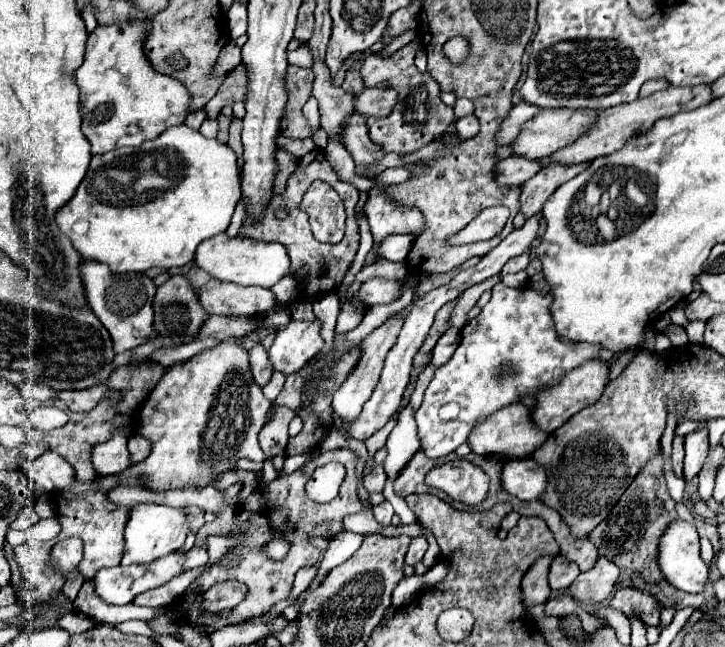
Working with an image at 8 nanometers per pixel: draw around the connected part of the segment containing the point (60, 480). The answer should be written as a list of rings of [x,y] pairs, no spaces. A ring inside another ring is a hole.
[[[46,451],[38,459],[26,459],[20,469],[34,481],[36,487],[48,493],[66,489],[74,481],[74,469],[54,451]]]

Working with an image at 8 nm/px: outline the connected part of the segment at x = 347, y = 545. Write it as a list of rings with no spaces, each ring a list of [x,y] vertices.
[[[344,531],[340,537],[334,537],[320,561],[320,567],[318,567],[318,577],[314,579],[314,583],[310,585],[310,589],[314,589],[318,585],[318,581],[324,577],[324,573],[328,573],[328,569],[334,569],[336,565],[340,565],[344,559],[348,559],[364,541],[364,535],[358,535],[358,533],[350,533],[350,531]]]

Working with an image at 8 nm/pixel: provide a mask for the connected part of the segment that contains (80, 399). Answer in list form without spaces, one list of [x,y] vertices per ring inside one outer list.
[[[96,385],[82,391],[58,391],[58,399],[68,405],[70,411],[90,411],[108,391],[106,385]]]

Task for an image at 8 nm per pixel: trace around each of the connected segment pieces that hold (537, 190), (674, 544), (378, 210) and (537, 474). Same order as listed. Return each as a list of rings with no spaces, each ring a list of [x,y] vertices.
[[[552,165],[552,169],[540,169],[532,179],[520,185],[520,211],[526,219],[540,213],[546,199],[566,181],[582,173],[588,165]]]
[[[676,519],[664,529],[664,533],[658,541],[658,567],[664,575],[664,579],[672,587],[676,587],[680,591],[686,591],[686,593],[704,591],[704,587],[708,585],[708,565],[700,559],[698,531],[694,529],[694,525],[682,521],[682,519]]]
[[[376,185],[374,189],[368,191],[368,203],[366,203],[366,215],[368,223],[374,235],[374,247],[382,243],[384,237],[394,235],[394,233],[410,233],[416,235],[424,227],[424,217],[422,213],[416,213],[416,209],[404,209],[392,205],[382,195],[382,185]]]
[[[510,459],[502,467],[502,489],[522,501],[536,501],[544,493],[546,473],[532,459]]]

